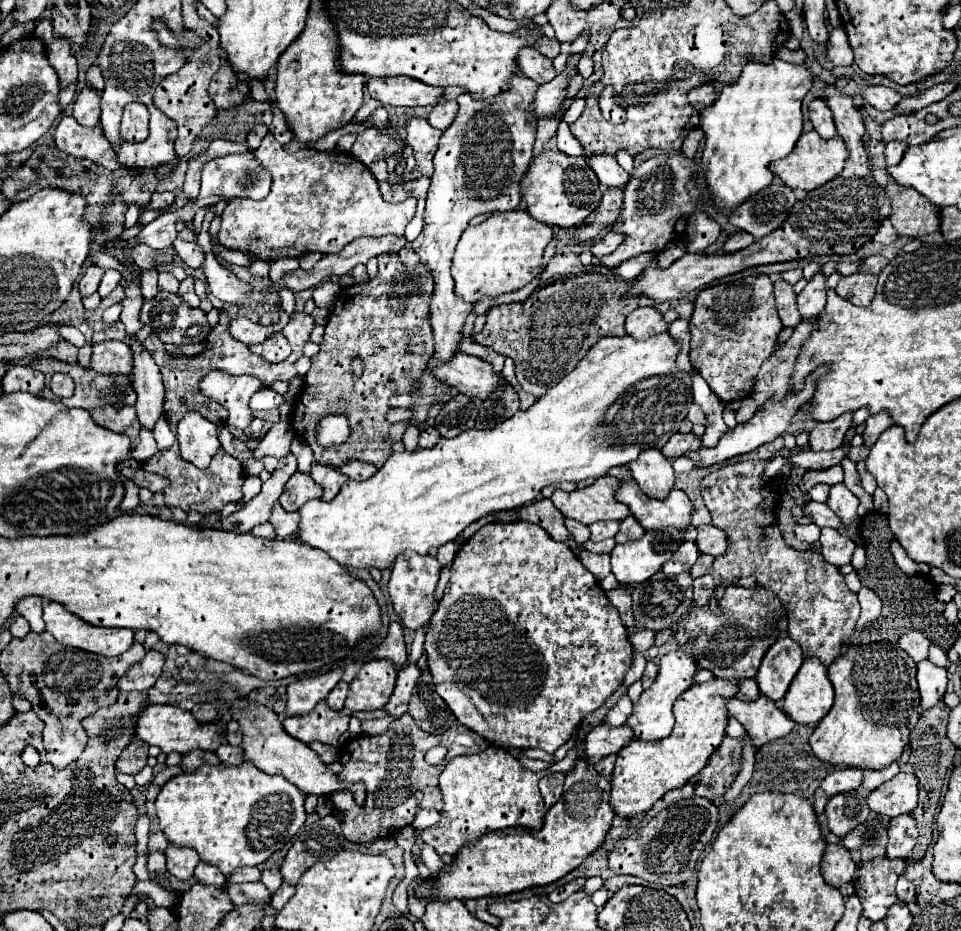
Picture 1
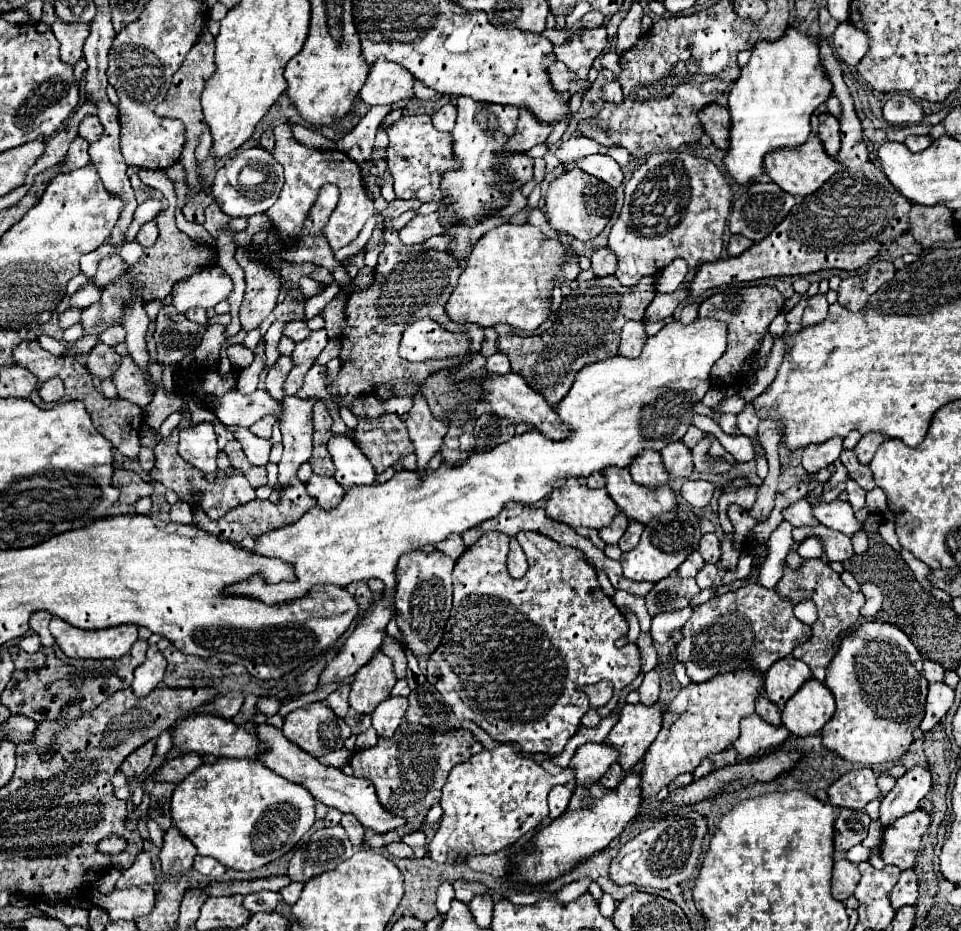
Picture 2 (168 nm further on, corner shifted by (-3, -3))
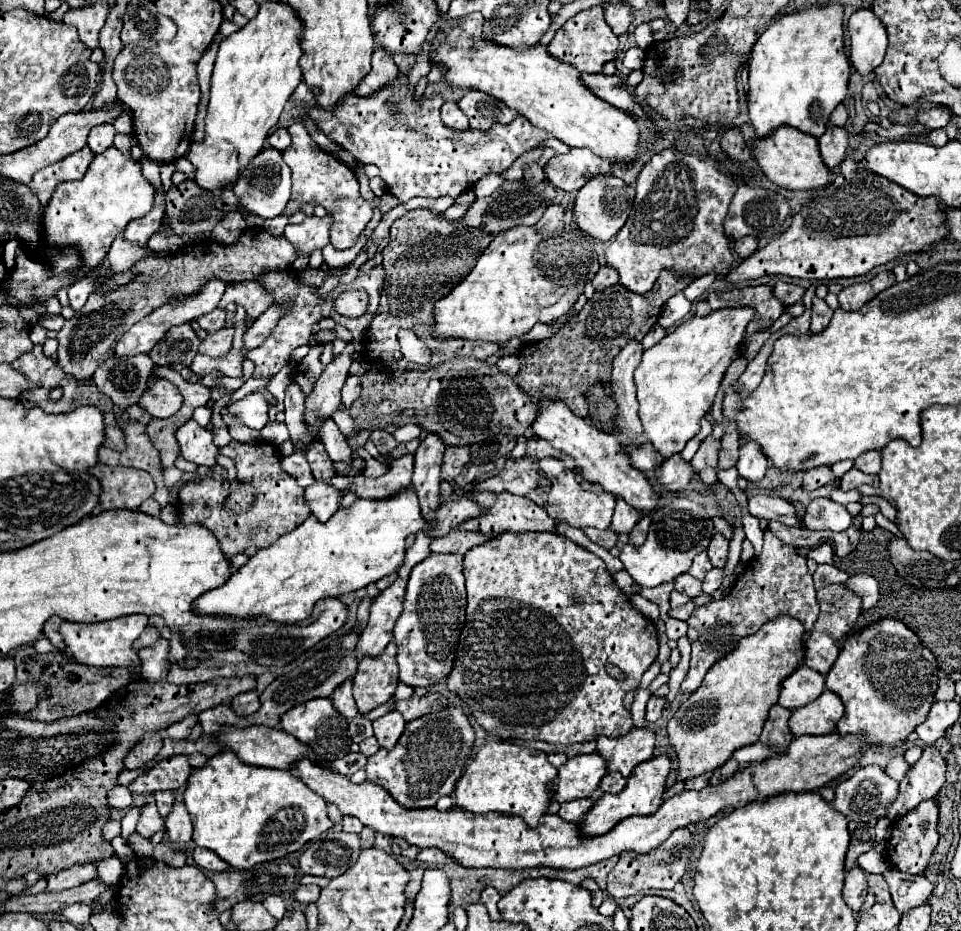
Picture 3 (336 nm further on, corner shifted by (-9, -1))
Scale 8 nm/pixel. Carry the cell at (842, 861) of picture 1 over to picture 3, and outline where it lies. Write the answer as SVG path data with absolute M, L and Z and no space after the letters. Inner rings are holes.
M855 865L845 873L845 887L843 887L843 899L845 903L853 909L859 911L863 901L867 895L867 879L865 879L865 871Z

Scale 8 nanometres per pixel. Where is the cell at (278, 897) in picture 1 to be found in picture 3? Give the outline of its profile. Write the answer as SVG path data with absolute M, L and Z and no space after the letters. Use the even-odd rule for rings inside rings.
M301 885L301 887L293 893L293 897L295 897L295 901L299 901L301 905L307 905L307 903L315 903L315 901L317 901L319 891L321 891L321 887L317 887L317 885Z

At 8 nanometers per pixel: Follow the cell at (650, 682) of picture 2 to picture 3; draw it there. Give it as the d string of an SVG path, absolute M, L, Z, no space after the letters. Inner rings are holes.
M651 695L651 697L649 697L649 701L647 701L647 715L645 715L647 723L653 723L653 721L657 721L657 719L661 717L661 711L663 711L663 707L665 707L665 697Z

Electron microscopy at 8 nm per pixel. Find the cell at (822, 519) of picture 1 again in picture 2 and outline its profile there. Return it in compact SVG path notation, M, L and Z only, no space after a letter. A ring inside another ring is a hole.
M797 501L789 507L783 509L783 519L789 521L793 527L803 527L803 525L817 525L813 517L813 507L807 501Z

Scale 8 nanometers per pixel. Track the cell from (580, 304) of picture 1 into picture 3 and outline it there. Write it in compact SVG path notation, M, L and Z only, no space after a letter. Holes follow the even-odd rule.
M661 275L661 297L659 295L639 295L627 291L621 283L607 287L603 293L597 291L595 299L589 299L579 313L573 315L571 321L561 323L559 331L549 339L527 343L519 351L521 369L513 377L513 381L531 397L549 395L551 399L563 401L575 415L587 417L587 401L583 399L587 387L595 381L611 379L611 365L615 355L631 341L643 339L645 333L655 325L661 313L661 305L675 293L681 291L675 285L675 275Z

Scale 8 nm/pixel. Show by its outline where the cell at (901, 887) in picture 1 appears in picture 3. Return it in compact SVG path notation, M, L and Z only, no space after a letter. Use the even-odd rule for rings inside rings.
M895 867L887 869L883 877L891 889L891 897L899 913L905 913L917 905L927 903L927 897L933 891L933 885L923 875L903 873Z

